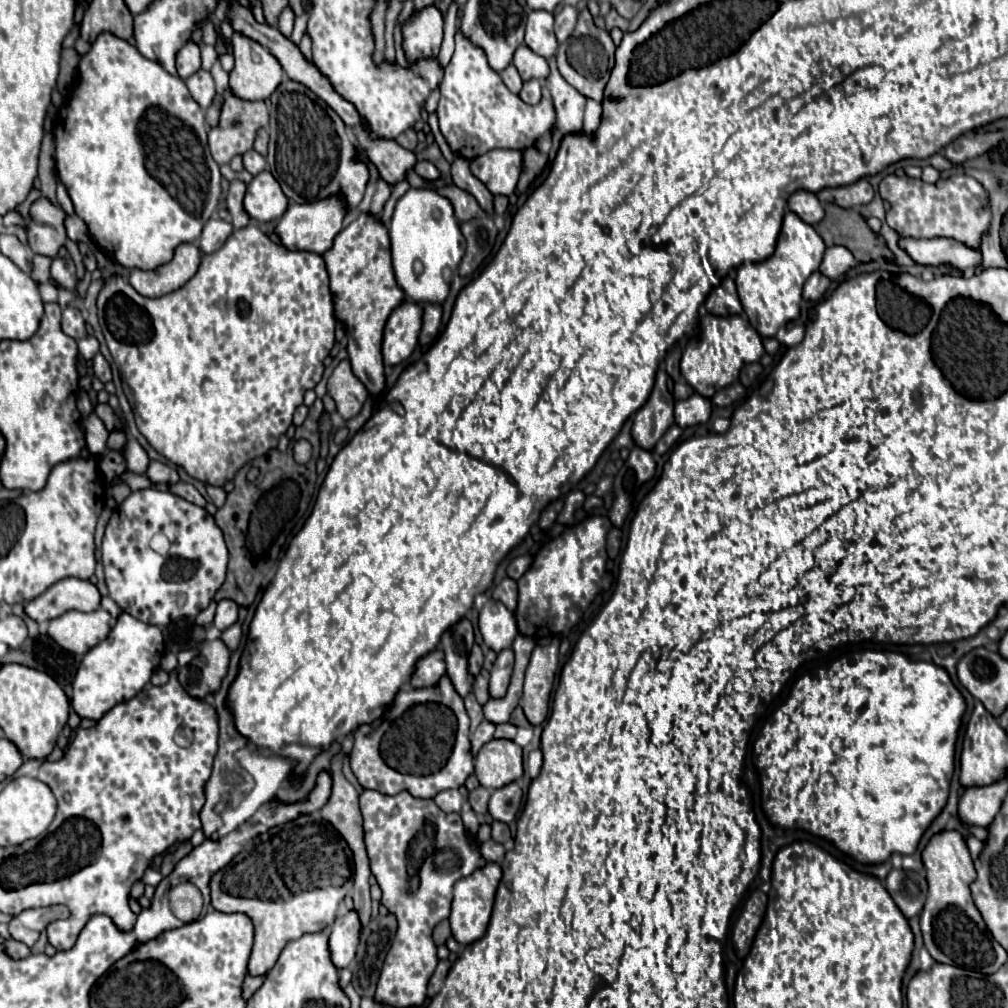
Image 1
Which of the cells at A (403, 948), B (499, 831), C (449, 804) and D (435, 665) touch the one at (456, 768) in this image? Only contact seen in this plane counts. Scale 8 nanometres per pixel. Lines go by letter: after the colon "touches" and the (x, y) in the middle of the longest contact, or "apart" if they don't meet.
A: touches (399, 792)
B: apart
C: touches (444, 790)
D: touches (425, 687)

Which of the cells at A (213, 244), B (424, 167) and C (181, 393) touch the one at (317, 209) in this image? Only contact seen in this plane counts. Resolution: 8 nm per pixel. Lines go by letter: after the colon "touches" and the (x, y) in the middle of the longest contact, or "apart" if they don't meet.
A: apart
B: apart
C: touches (301, 250)

